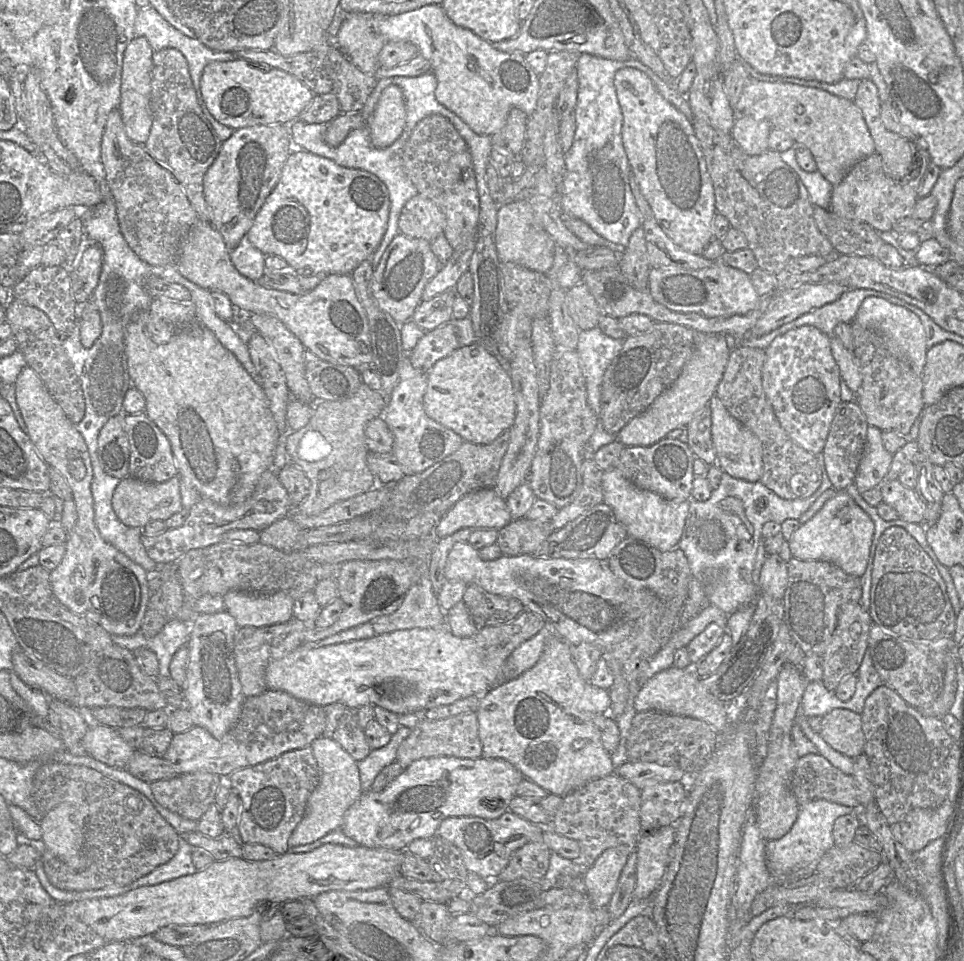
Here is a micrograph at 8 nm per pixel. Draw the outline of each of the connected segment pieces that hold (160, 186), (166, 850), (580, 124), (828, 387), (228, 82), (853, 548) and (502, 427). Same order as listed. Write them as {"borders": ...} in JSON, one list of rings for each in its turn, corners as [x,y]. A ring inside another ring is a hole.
{"borders":[[[[119,109],[112,110],[108,116],[101,141],[101,161],[115,202],[120,231],[129,247],[149,265],[175,266],[186,234],[199,217],[171,171],[161,162],[154,160],[143,145],[128,138]]],[[[47,762],[35,773],[32,796],[42,815],[62,803],[71,804],[81,818],[86,867],[75,871],[45,850],[44,871],[51,884],[65,891],[125,886],[169,862],[178,851],[180,835],[139,791],[80,765]]],[[[581,54],[578,58],[575,133],[571,148],[564,153],[565,173],[557,196],[558,205],[564,216],[584,221],[607,244],[623,249],[633,231],[641,226],[640,212],[629,183],[632,172],[622,143],[623,116],[614,85],[615,73],[625,67],[637,68],[647,74],[660,94],[693,121],[687,97],[677,91],[675,81],[657,75],[636,58],[618,61],[591,54]]],[[[801,326],[777,336],[765,349],[765,354],[763,389],[781,426],[806,451],[813,455],[823,452],[836,408],[842,402],[840,370],[831,352],[830,336],[813,326]]],[[[241,58],[207,64],[201,76],[203,100],[221,124],[234,130],[255,125],[290,125],[313,100],[313,92],[293,75]]],[[[837,491],[822,508],[796,530],[789,540],[792,557],[829,561],[849,575],[861,577],[867,567],[874,522],[846,491]]],[[[474,342],[437,361],[427,373],[425,413],[461,436],[464,442],[488,445],[510,429],[516,416],[510,375],[488,350]]]]}

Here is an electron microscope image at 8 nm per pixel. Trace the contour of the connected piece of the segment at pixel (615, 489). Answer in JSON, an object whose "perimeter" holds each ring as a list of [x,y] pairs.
{"perimeter":[[[616,469],[606,470],[602,476],[603,502],[609,505],[619,523],[627,531],[627,536],[646,542],[662,551],[678,547],[689,512],[689,500],[668,500],[661,495],[641,489]]]}

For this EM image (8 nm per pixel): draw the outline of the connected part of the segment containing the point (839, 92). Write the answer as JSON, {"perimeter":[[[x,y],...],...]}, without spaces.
{"perimeter":[[[744,63],[747,71],[749,72],[751,78],[767,81],[767,82],[783,82],[783,83],[794,83],[802,86],[814,87],[818,89],[825,90],[833,95],[841,98],[853,101],[861,80],[859,79],[846,79],[842,78],[840,81],[828,84],[824,82],[819,82],[816,80],[804,80],[795,77],[784,77],[784,76],[770,76],[762,74],[756,71],[752,66]]]}

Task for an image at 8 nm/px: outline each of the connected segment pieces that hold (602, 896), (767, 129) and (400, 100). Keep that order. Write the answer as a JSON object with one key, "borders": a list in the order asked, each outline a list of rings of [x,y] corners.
{"borders":[[[[608,848],[587,868],[583,884],[594,908],[608,906],[627,860],[620,850]]],[[[737,115],[731,134],[739,148],[746,154],[755,156],[767,150],[768,138],[772,130],[767,120],[756,120],[749,115]]],[[[396,85],[386,87],[376,104],[373,115],[368,118],[370,140],[376,148],[391,146],[403,133],[406,124],[406,106],[402,90]]]]}

